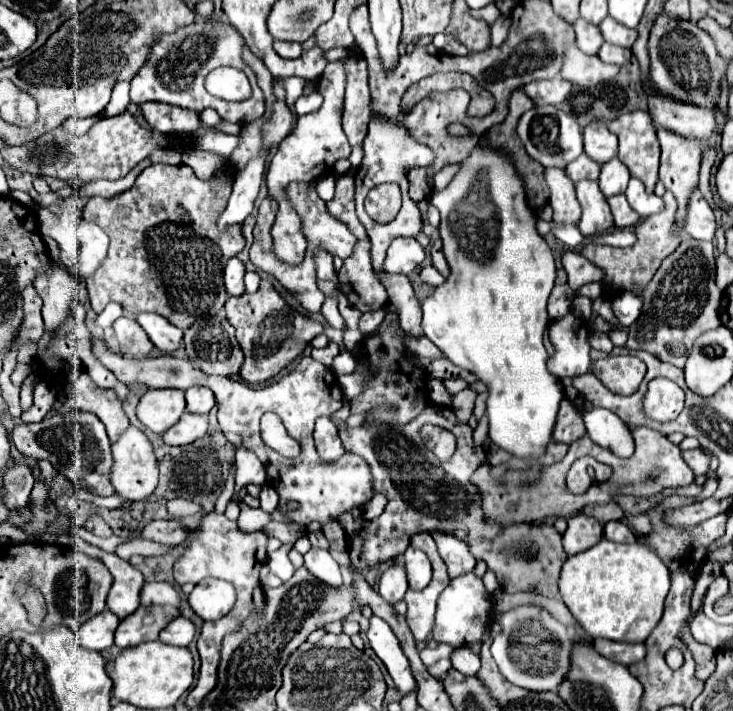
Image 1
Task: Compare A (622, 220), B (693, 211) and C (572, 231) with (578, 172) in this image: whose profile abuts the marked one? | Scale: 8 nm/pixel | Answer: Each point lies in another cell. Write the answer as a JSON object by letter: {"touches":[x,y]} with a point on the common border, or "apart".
{"A":"apart","B":"apart","C":"apart"}

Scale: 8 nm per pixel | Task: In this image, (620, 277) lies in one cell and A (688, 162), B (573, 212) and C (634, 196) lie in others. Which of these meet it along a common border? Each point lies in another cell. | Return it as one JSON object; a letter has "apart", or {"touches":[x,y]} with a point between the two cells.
{"A":{"touches":[676,210]},"B":"apart","C":{"touches":[658,212]}}

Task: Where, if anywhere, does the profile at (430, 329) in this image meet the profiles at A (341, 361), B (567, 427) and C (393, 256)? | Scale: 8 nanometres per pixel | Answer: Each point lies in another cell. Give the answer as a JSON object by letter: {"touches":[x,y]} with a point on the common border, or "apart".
{"A":"apart","B":{"touches":[555,420]},"C":"apart"}

